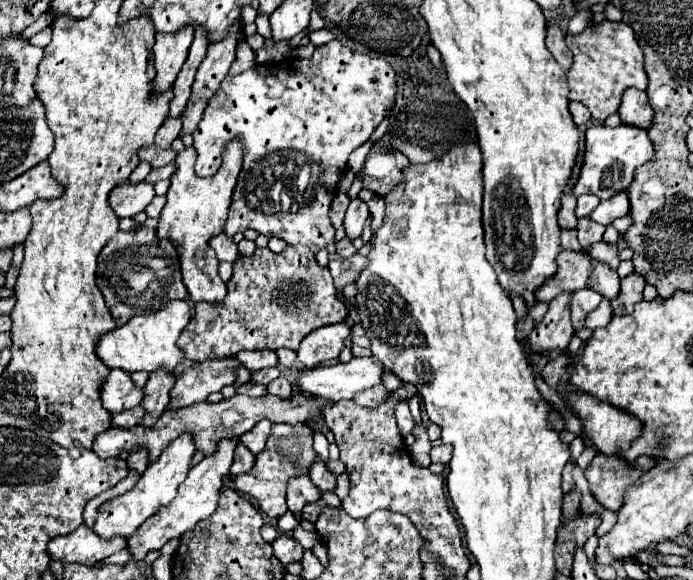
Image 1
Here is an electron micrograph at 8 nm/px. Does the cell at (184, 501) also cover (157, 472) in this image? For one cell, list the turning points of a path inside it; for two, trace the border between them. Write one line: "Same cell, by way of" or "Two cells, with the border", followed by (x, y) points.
Two cells, with the border (147, 519), (156, 514), (157, 510), (161, 509), (161, 506), (169, 505), (175, 499), (179, 484), (183, 483), (189, 470), (192, 468)

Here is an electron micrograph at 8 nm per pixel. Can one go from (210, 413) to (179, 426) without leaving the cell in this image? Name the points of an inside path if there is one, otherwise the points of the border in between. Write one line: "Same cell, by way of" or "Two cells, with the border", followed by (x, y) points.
Same cell, by way of (194, 418)

